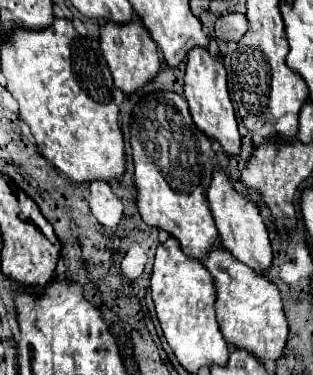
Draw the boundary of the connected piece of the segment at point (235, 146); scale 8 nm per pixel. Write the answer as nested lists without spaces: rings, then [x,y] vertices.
[[[196,47],[188,53],[186,61],[186,79],[184,79],[184,99],[188,101],[188,109],[192,115],[192,121],[196,127],[208,135],[208,139],[220,143],[222,151],[230,157],[240,153],[240,133],[238,123],[234,117],[234,105],[228,95],[228,83],[226,83],[226,69],[222,61],[214,61],[208,49]]]

